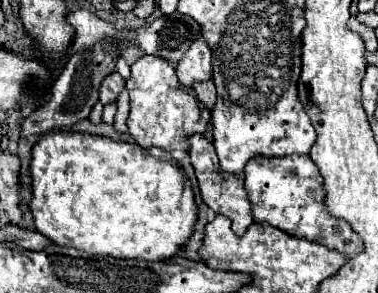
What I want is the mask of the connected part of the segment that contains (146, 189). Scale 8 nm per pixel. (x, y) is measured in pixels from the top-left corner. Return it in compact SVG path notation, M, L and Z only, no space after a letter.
M56 130L44 134L34 144L30 176L32 198L28 206L34 216L34 226L60 246L74 246L98 256L160 260L174 256L194 230L196 204L190 180L182 174L170 152L162 148L140 148L132 142Z

